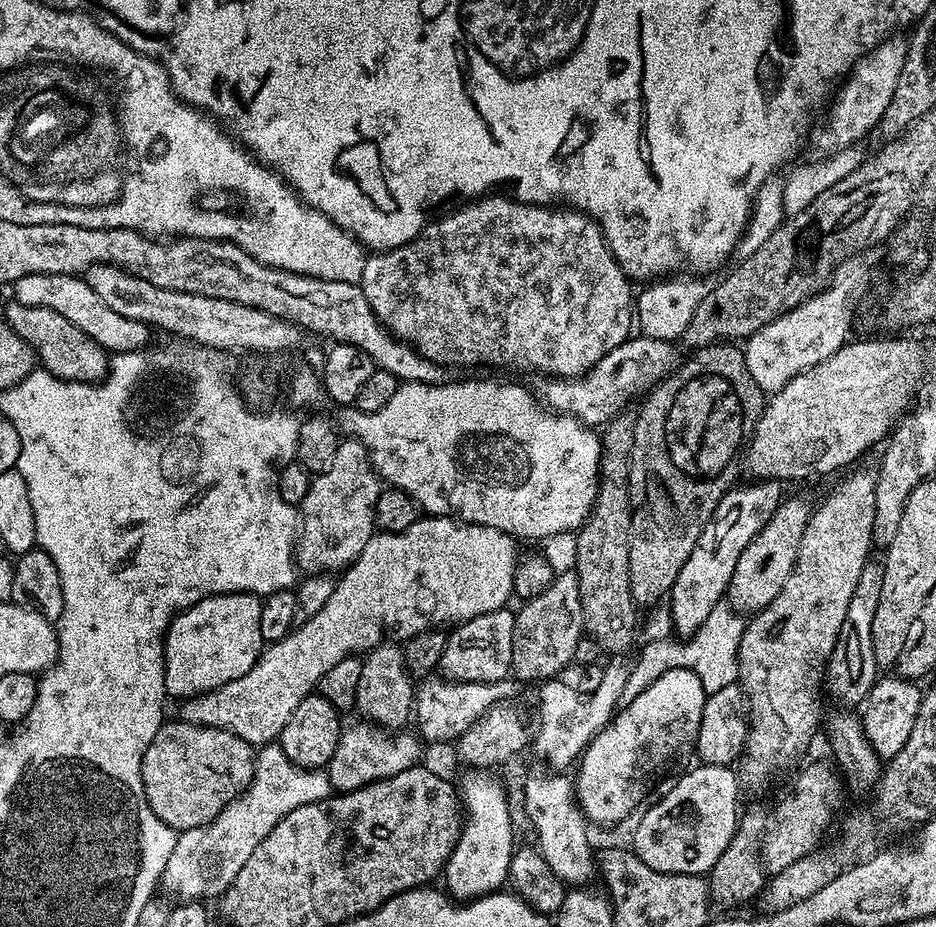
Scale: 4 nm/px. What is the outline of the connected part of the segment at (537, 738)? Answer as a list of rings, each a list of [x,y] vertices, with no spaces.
[[[612,658],[604,668],[602,682],[598,690],[583,696],[558,678],[543,681],[540,688],[540,725],[534,728],[534,746],[536,752],[544,756],[549,769],[564,770],[567,764],[575,765],[581,752],[587,748],[596,733],[612,719],[620,704],[619,695],[625,689],[629,665],[623,664],[620,658]]]

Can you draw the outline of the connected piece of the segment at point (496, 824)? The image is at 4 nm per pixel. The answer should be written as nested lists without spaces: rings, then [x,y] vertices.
[[[468,768],[458,780],[458,795],[462,812],[466,819],[460,826],[460,837],[456,840],[454,850],[448,855],[442,873],[443,887],[447,895],[457,902],[476,900],[479,896],[488,896],[492,892],[503,889],[508,884],[510,858],[514,851],[512,844],[512,812],[508,809],[508,796],[495,776],[495,771],[486,768]]]

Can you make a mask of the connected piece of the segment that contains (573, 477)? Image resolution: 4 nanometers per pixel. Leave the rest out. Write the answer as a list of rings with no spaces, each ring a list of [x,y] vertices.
[[[450,380],[438,384],[401,383],[382,410],[360,412],[354,406],[341,407],[339,427],[362,442],[381,481],[400,488],[425,513],[490,526],[528,540],[579,529],[595,502],[601,437],[575,416],[545,410],[541,401],[520,384]]]

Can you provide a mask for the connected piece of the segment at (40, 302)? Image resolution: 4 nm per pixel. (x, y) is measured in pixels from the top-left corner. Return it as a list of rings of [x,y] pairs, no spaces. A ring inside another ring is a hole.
[[[30,274],[23,276],[14,281],[14,289],[16,288],[15,303],[25,304],[31,308],[45,308],[46,310],[54,310],[54,314],[62,314],[62,318],[66,318],[69,322],[74,322],[74,326],[78,326],[78,330],[82,330],[82,334],[86,334],[90,338],[94,338],[94,342],[98,342],[109,353],[117,352],[133,352],[139,350],[149,343],[148,332],[149,325],[141,320],[131,320],[130,318],[122,318],[122,314],[114,314],[114,310],[110,310],[110,306],[106,306],[102,302],[102,298],[98,298],[98,294],[94,294],[94,290],[90,290],[87,279],[80,276],[67,276],[66,274]]]

